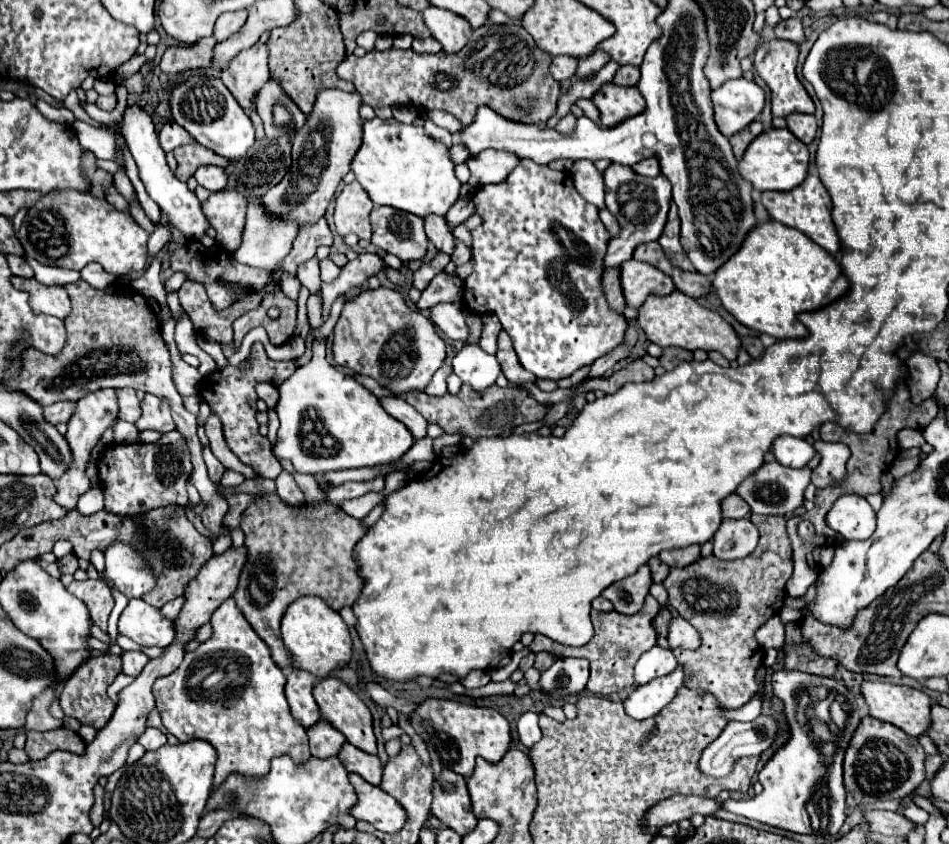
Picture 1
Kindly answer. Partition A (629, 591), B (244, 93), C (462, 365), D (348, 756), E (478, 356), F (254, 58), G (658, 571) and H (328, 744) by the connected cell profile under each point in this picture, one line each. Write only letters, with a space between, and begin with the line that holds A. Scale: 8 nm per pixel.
A
B F
C E
D
G
H

